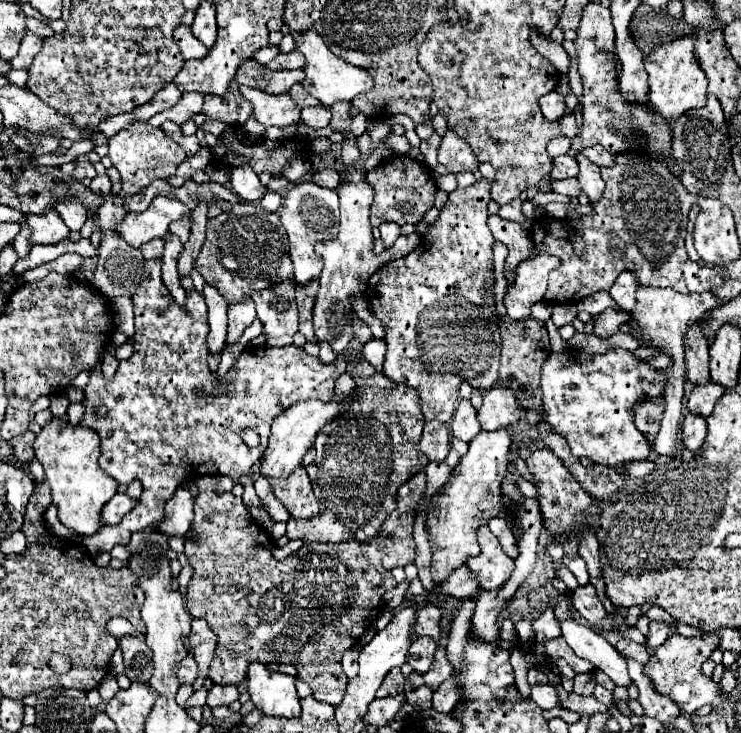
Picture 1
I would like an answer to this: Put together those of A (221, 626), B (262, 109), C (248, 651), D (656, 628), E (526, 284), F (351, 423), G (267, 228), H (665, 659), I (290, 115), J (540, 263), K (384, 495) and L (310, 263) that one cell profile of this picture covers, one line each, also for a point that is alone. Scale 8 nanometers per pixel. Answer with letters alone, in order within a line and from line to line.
A C
B I
D
E J
F K
G
H
L

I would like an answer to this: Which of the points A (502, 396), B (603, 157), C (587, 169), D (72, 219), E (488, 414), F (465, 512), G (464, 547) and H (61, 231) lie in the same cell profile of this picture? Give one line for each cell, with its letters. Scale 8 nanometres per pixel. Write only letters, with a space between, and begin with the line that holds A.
A E
B
C
D
F G
H

